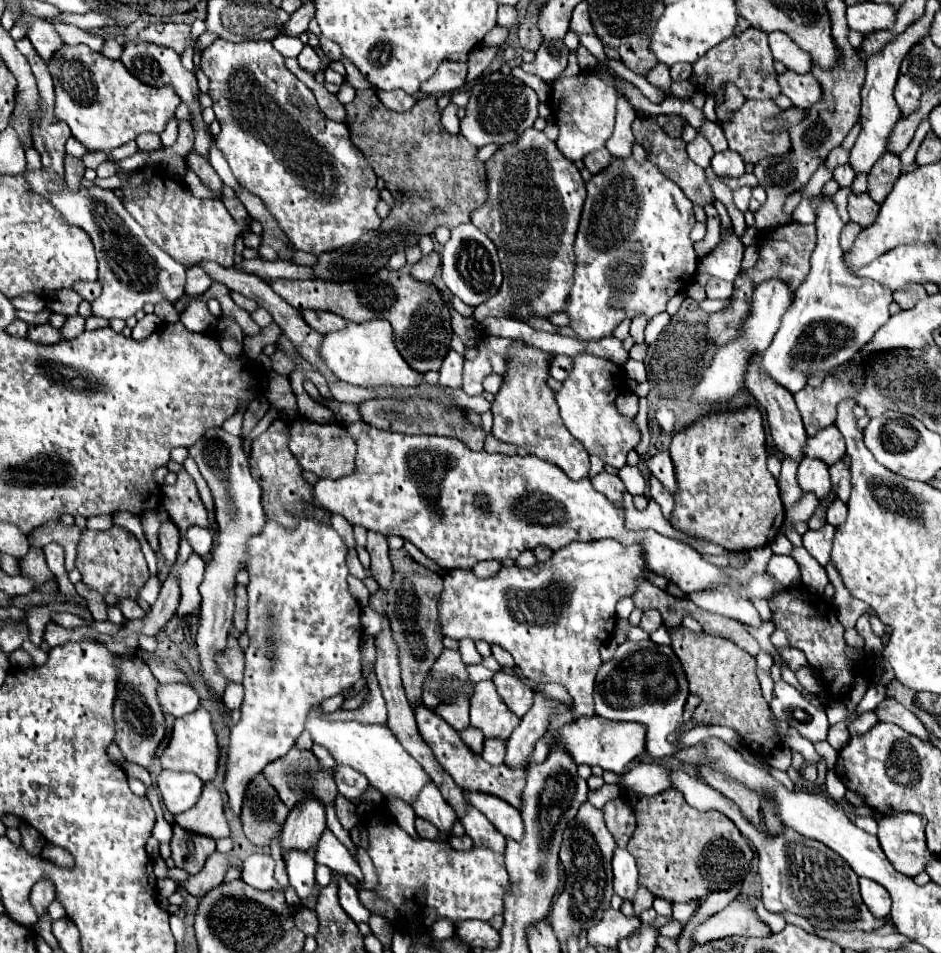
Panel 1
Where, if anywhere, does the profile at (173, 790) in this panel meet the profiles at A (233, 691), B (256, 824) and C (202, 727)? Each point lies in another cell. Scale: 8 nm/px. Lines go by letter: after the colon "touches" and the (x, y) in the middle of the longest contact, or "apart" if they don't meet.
A: apart
B: apart
C: touches (185, 771)

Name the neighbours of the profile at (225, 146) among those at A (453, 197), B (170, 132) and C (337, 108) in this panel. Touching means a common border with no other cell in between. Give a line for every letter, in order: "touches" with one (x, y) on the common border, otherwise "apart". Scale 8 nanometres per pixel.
A: touches (360, 150)
B: apart
C: touches (312, 93)

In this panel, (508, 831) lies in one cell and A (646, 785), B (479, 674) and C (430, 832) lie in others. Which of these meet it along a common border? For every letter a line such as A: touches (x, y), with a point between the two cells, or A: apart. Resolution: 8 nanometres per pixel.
A: apart
B: apart
C: apart

